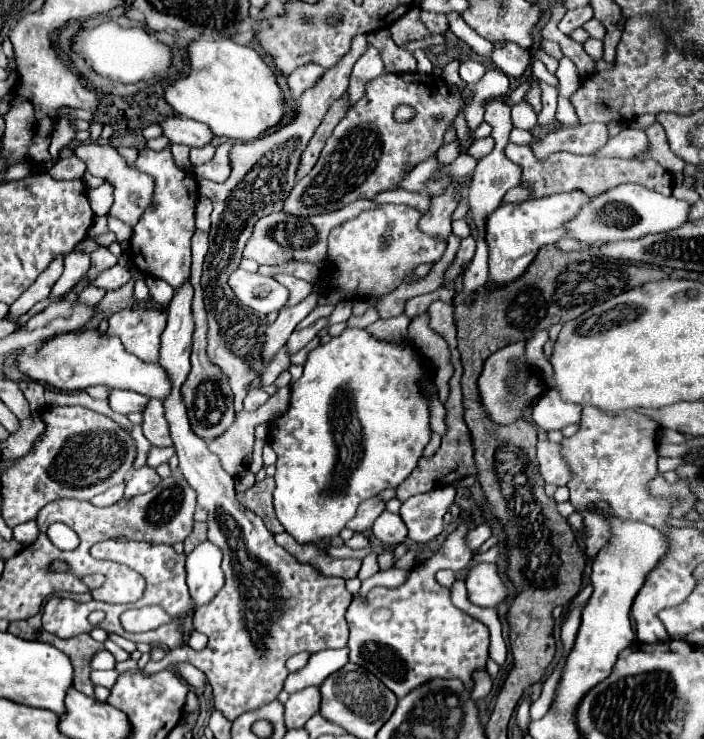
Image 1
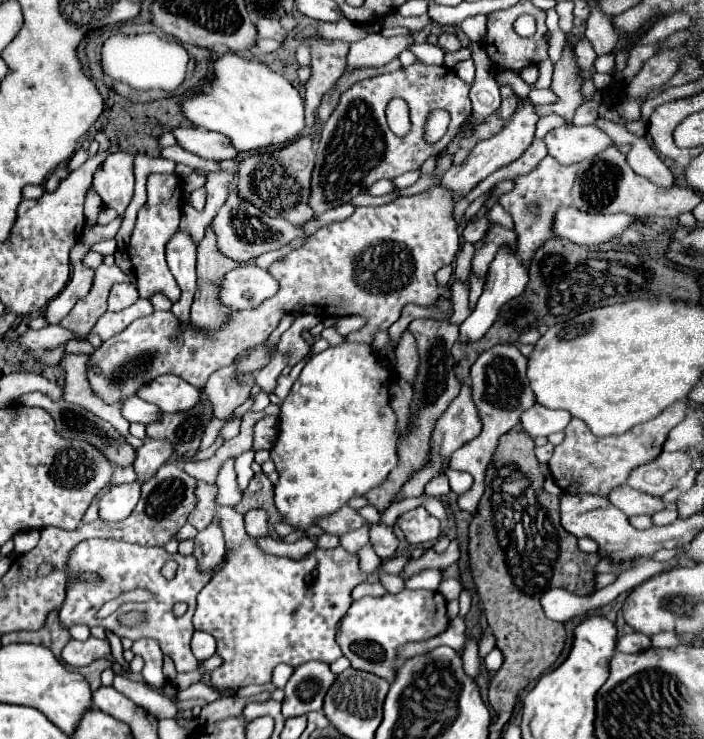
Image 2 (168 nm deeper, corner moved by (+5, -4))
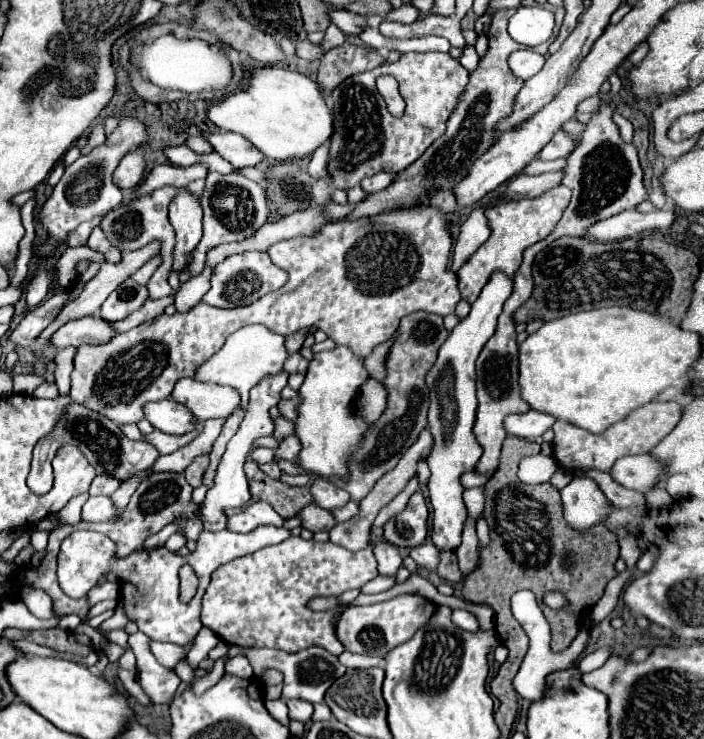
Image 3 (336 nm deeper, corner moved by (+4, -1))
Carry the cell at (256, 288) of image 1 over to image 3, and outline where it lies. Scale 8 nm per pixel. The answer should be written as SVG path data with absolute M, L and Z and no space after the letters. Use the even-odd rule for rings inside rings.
M244 252L238 256L230 256L224 262L220 262L214 272L212 272L212 288L204 294L204 302L212 304L212 306L220 306L220 308L232 308L232 306L246 306L252 304L254 300L262 298L264 294L278 290L286 284L288 276L282 268L274 266L268 260L266 252Z

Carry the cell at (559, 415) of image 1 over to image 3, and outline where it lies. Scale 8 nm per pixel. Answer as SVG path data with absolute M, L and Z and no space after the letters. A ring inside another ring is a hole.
M530 410L524 414L510 414L504 420L508 434L528 438L528 440L542 436L554 422L556 422L554 416L548 416L548 414L538 412L538 410Z

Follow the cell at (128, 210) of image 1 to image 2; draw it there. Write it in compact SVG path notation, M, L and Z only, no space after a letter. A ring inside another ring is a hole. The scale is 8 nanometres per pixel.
M111 153L93 177L93 189L103 199L103 205L113 207L119 215L125 213L133 197L133 159L129 153Z

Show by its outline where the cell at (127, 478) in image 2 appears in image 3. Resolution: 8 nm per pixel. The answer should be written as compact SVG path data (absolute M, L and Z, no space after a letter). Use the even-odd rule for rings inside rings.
M98 476L89 488L89 495L110 496L118 490L118 486L120 486L120 484L122 484L122 480L118 480L118 478L112 478L112 476Z

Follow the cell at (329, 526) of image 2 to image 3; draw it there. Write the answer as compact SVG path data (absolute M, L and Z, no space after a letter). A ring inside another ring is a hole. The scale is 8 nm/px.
M310 504L306 506L302 512L302 526L312 530L312 532L318 532L318 530L332 530L338 522L334 518L334 514L330 510L324 510L320 508L318 504Z

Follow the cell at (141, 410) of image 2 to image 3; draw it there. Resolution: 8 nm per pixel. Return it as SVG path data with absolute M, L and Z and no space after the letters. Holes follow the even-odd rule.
M168 398L158 402L148 402L144 406L144 416L154 428L166 434L186 434L194 428L192 426L194 416L182 404L176 404L174 400Z

